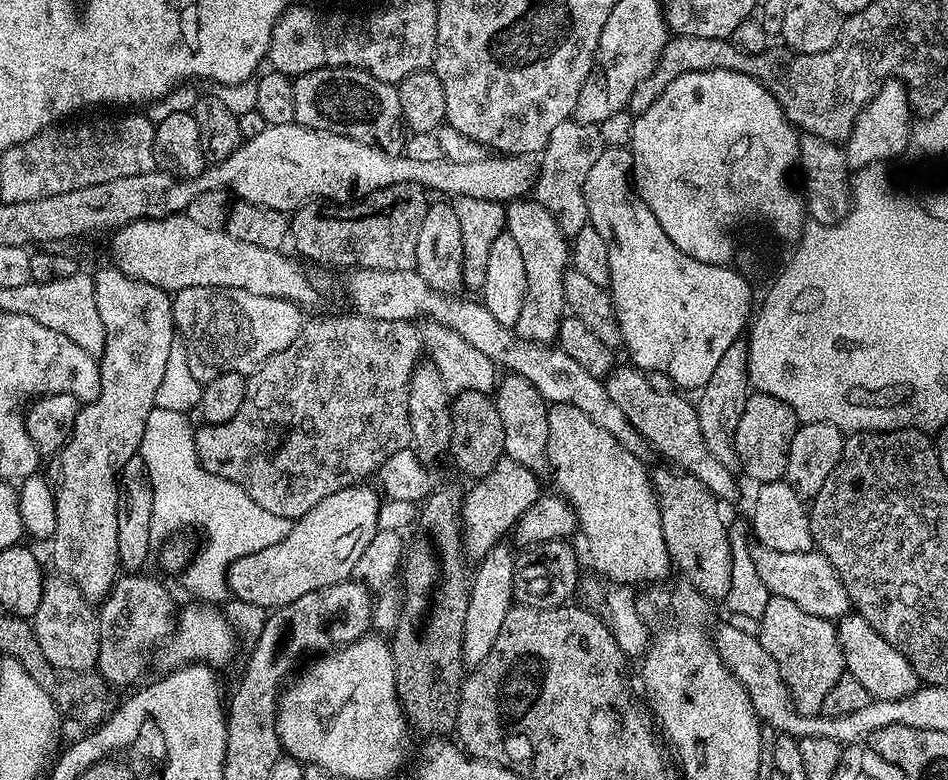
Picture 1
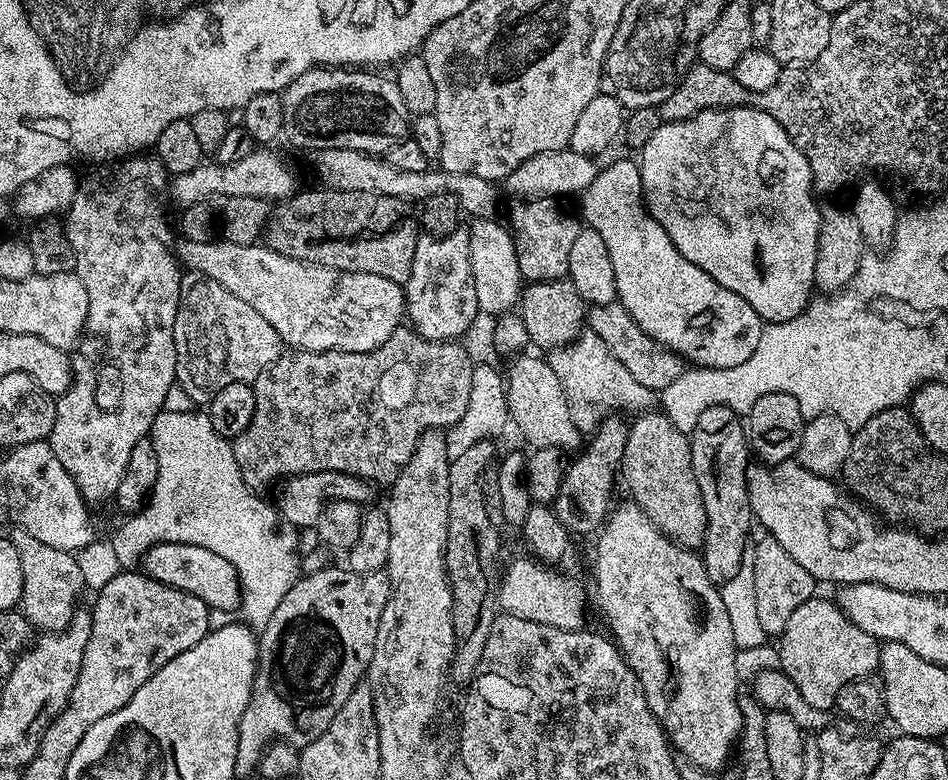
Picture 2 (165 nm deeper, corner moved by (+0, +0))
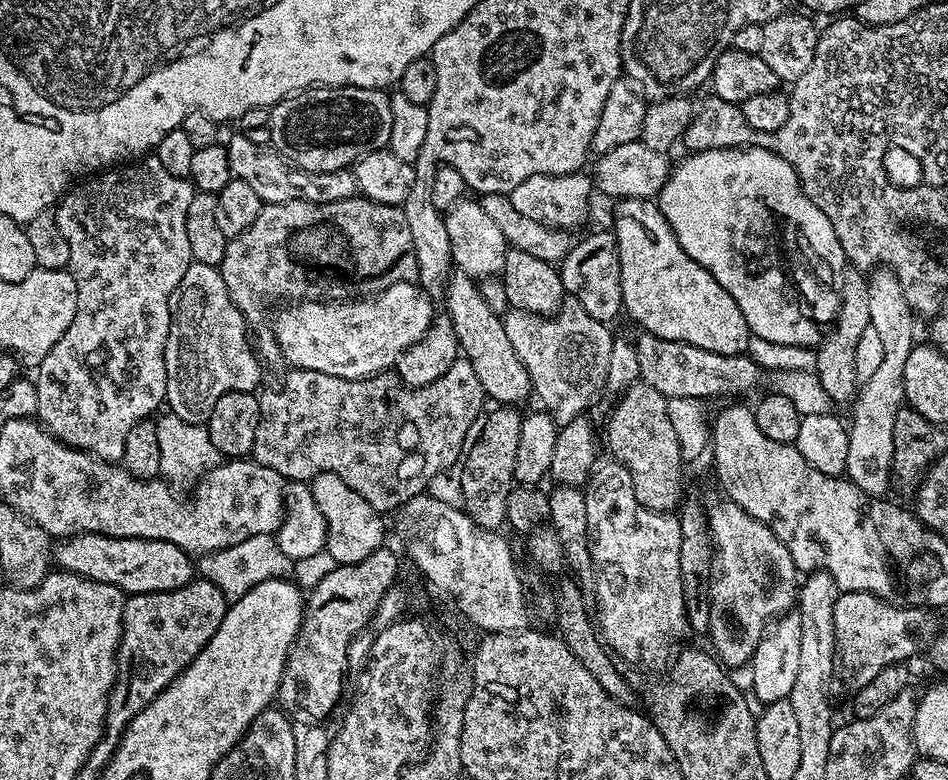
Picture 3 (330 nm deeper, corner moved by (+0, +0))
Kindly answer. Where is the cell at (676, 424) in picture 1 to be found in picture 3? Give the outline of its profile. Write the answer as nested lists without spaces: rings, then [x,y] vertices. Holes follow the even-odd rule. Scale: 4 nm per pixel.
[[[571,298],[565,299],[553,316],[535,316],[514,308],[503,313],[502,319],[514,354],[526,366],[535,399],[544,403],[543,411],[549,412],[557,425],[585,415],[592,399],[604,392],[613,329],[598,322],[598,318],[590,318],[582,310],[582,302]]]

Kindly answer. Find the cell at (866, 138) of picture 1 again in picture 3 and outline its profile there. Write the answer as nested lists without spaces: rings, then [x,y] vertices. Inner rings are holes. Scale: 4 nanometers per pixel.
[[[881,266],[867,277],[870,290],[870,326],[878,334],[882,346],[882,362],[870,378],[859,385],[855,393],[856,405],[852,408],[852,424],[847,425],[848,449],[846,450],[846,476],[854,486],[873,498],[889,495],[888,484],[892,474],[894,458],[894,422],[898,410],[905,407],[902,377],[906,371],[906,358],[914,347],[916,324],[914,313],[909,308],[900,279],[889,269]]]

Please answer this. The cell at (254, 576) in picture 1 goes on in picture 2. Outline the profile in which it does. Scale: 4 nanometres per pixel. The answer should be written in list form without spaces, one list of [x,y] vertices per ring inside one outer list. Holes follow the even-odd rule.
[[[158,544],[142,560],[144,575],[154,578],[171,588],[194,594],[194,598],[202,598],[209,609],[220,612],[232,612],[239,609],[242,589],[236,568],[222,554],[214,554],[214,550],[206,550],[206,546],[193,544]]]

